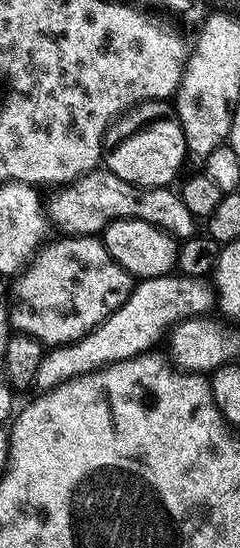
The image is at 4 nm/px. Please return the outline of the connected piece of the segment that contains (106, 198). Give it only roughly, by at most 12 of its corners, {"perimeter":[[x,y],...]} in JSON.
{"perimeter":[[105,170],[71,179],[48,220],[93,236],[143,220],[179,241],[196,218],[173,187],[139,188]]}

